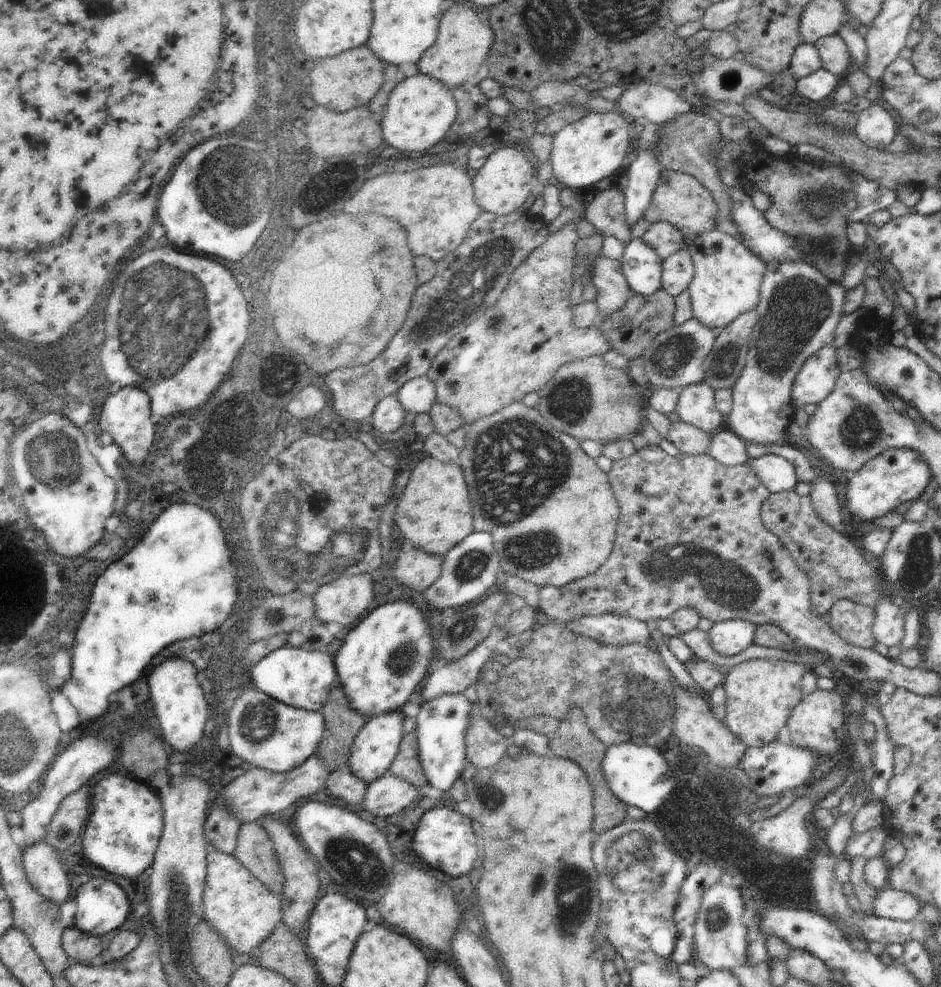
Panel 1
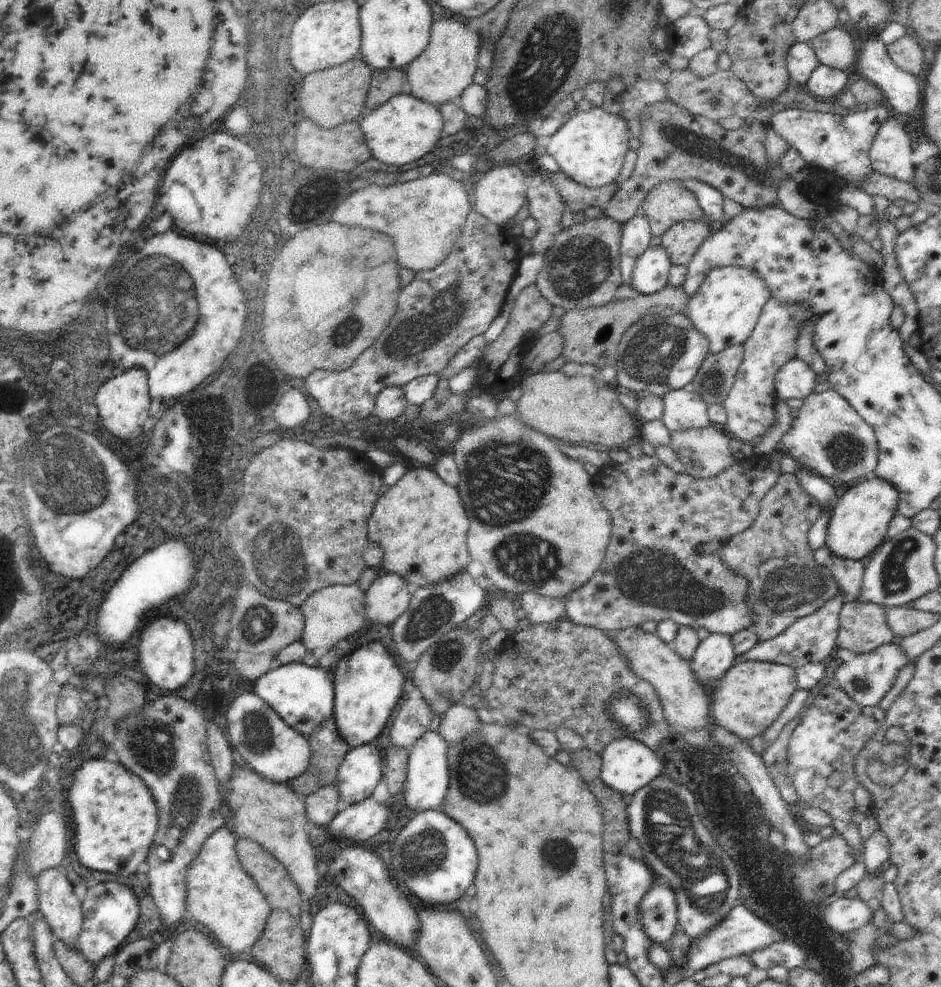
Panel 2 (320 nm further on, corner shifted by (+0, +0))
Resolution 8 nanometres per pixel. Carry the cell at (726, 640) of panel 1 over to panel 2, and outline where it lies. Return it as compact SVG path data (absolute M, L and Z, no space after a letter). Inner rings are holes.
M714 633L699 642L690 660L691 669L706 694L712 693L714 686L734 665L735 657L731 636Z

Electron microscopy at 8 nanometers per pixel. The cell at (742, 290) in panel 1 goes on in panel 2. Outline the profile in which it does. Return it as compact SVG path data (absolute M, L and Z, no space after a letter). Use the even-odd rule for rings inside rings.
M732 265L716 267L706 275L698 292L689 300L684 314L692 321L694 328L708 338L709 352L715 355L725 348L734 345L743 345L746 342L746 339L751 335L752 330L756 326L764 305L770 298L771 292L765 280L755 270Z

